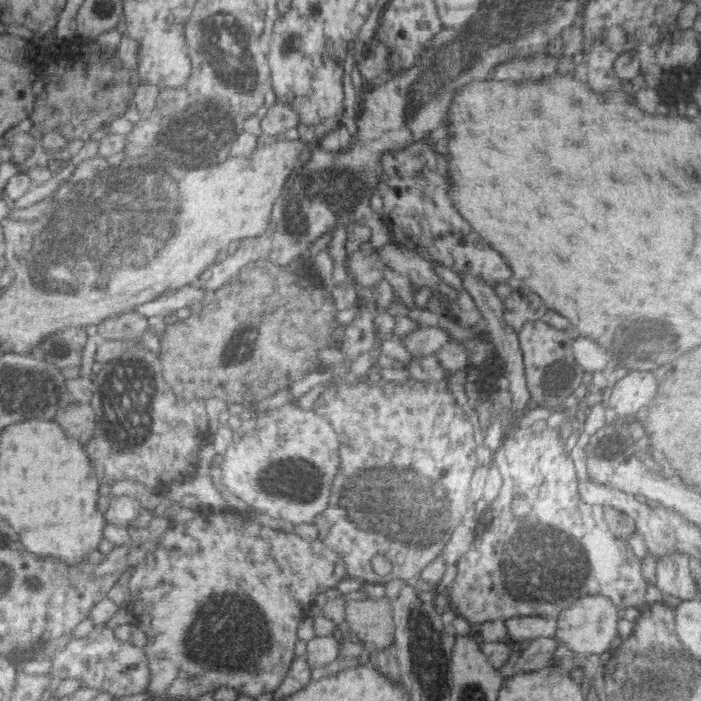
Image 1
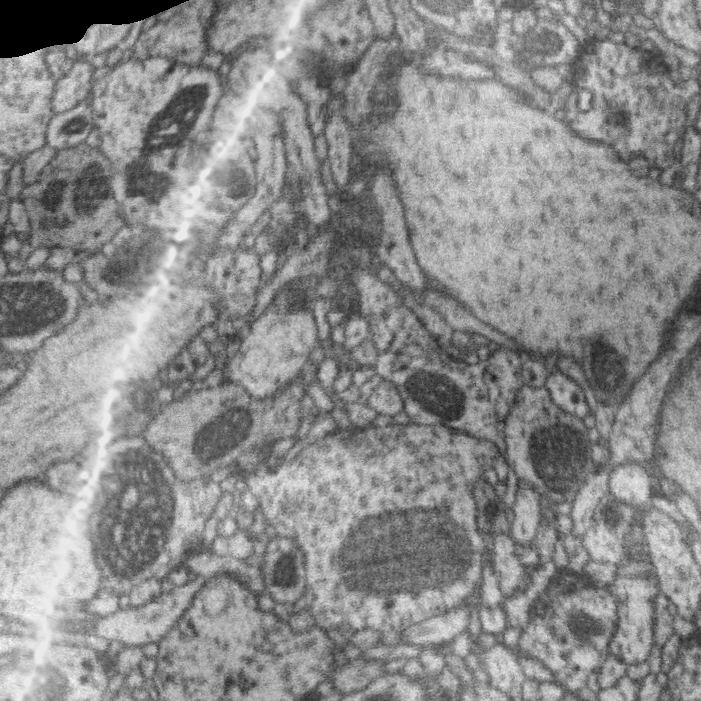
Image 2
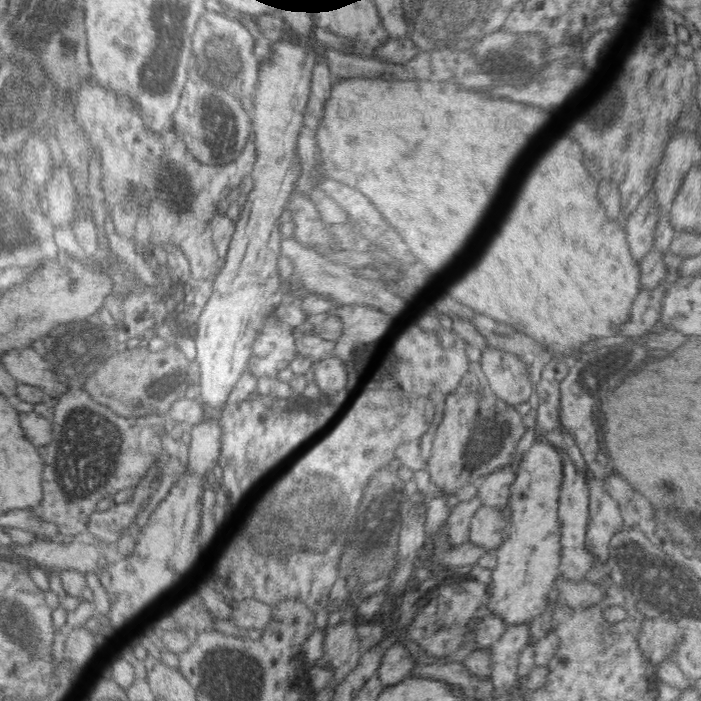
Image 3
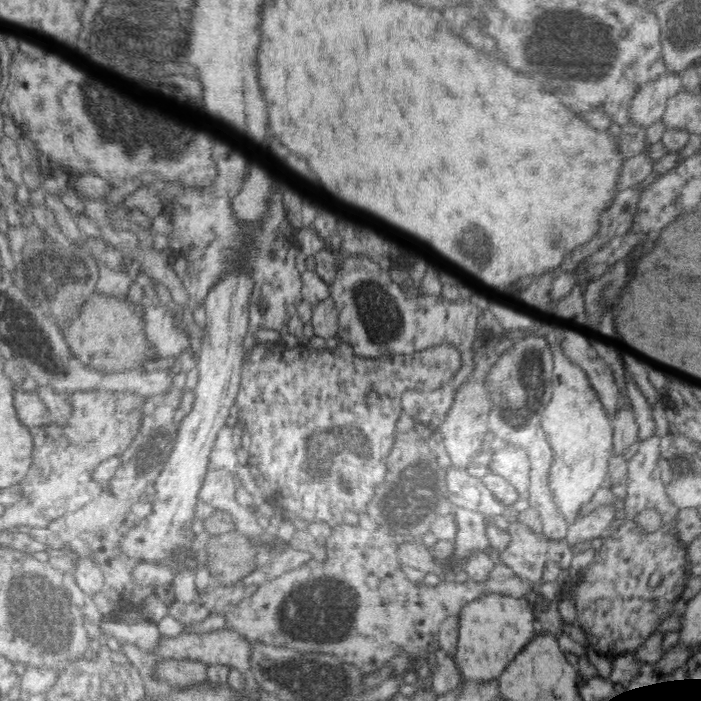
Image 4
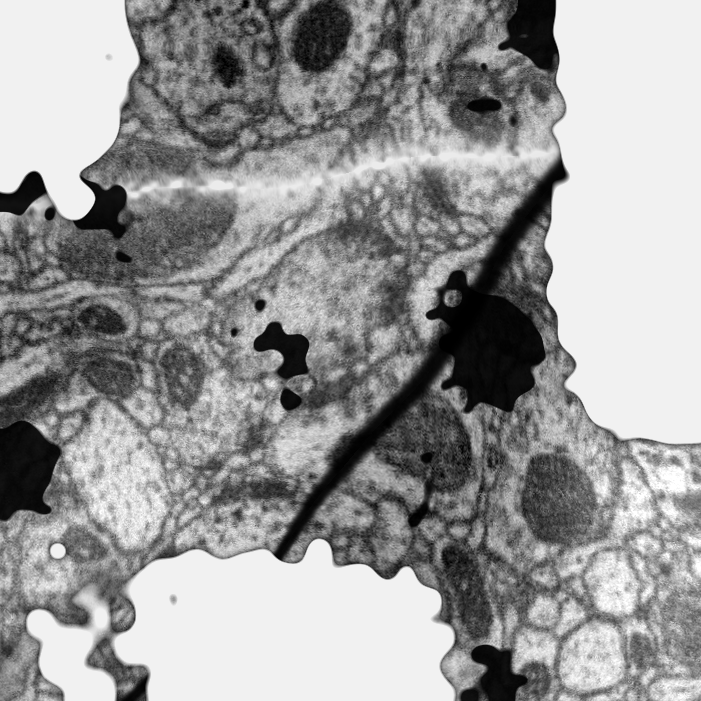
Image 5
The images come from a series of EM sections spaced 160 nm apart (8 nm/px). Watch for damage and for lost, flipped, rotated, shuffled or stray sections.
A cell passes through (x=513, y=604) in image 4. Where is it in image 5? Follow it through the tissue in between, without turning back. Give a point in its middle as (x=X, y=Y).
(x=592, y=659)

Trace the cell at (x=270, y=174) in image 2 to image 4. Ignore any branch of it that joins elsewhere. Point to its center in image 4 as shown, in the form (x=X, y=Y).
(x=94, y=117)

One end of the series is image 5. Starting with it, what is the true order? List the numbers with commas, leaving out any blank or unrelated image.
5, 1, 2, 3, 4

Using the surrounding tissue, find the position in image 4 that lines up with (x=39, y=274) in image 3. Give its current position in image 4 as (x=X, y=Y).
(x=10, y=211)

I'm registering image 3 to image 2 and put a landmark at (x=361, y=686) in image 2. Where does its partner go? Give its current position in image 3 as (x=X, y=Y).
(x=221, y=645)

